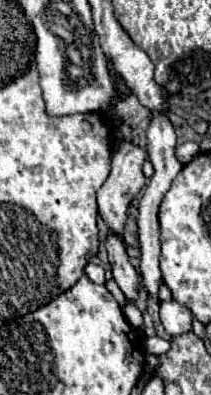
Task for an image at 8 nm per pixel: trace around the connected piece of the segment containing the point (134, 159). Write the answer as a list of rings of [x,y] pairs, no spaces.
[[[121,141],[113,145],[113,155],[111,155],[111,173],[107,177],[107,181],[101,185],[101,189],[97,191],[97,205],[99,205],[99,213],[107,223],[109,231],[115,233],[123,233],[123,225],[127,221],[127,207],[129,203],[137,197],[137,193],[141,191],[141,187],[145,185],[145,175],[143,175],[143,163],[147,159],[147,151],[139,145],[133,145],[129,141]]]

